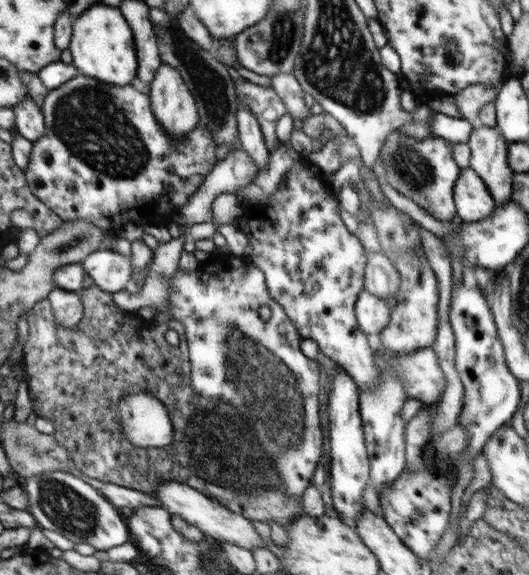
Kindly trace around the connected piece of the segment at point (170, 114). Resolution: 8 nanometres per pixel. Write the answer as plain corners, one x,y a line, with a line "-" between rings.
169,64
160,66
148,96
160,126
172,139
182,139
200,123
193,94
179,71

